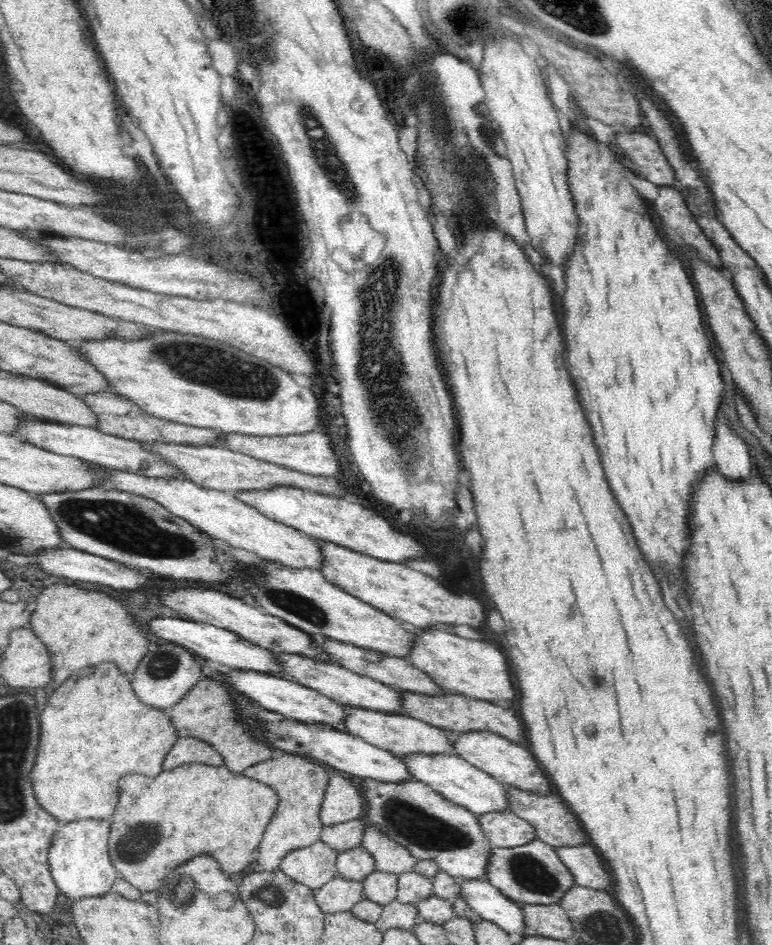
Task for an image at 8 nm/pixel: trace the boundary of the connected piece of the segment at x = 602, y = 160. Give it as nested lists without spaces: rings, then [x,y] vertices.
[[[575,122],[571,124],[568,145],[567,158],[567,179],[569,182],[569,191],[573,198],[574,208],[578,215],[577,241],[574,250],[565,262],[565,271],[563,272],[566,290],[564,292],[563,304],[566,310],[564,318],[564,338],[566,338],[567,368],[570,378],[577,388],[578,400],[582,405],[582,410],[586,419],[592,427],[592,438],[594,444],[598,447],[600,462],[606,475],[606,480],[610,489],[614,492],[618,504],[626,512],[630,524],[634,526],[634,536],[640,542],[638,546],[642,548],[642,554],[650,558],[654,566],[668,564],[670,574],[678,578],[678,584],[682,584],[682,570],[678,570],[684,550],[690,544],[688,536],[688,526],[686,526],[686,514],[688,514],[688,500],[692,500],[694,485],[705,475],[710,468],[716,468],[714,455],[711,446],[714,444],[715,420],[719,411],[720,400],[723,392],[722,377],[720,366],[710,347],[710,338],[706,334],[700,306],[698,306],[698,294],[694,290],[694,284],[682,265],[680,257],[669,248],[658,234],[658,228],[652,222],[648,205],[644,201],[640,191],[626,178],[627,164],[626,156],[620,148],[610,146],[606,143],[600,143],[594,133],[586,133],[579,128]]]

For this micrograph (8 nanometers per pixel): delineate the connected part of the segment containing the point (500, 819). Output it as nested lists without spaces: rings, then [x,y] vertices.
[[[511,811],[480,814],[478,822],[496,848],[524,846],[537,839],[534,827]]]

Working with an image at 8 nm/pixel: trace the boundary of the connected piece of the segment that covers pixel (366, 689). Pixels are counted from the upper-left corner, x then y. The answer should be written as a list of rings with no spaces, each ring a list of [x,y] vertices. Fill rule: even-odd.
[[[282,652],[276,657],[278,657],[278,663],[284,667],[284,673],[286,673],[288,679],[316,690],[337,703],[357,706],[366,710],[377,710],[378,712],[401,712],[402,692],[387,684],[367,676],[360,676],[332,661],[322,662],[321,660],[314,660],[313,658],[306,658],[297,654],[289,654],[289,652]]]

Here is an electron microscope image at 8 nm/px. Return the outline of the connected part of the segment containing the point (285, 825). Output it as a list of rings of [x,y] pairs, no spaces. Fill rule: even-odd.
[[[284,753],[277,759],[256,763],[250,768],[246,768],[243,774],[270,785],[280,797],[278,808],[266,826],[262,844],[258,846],[258,852],[256,852],[256,861],[260,865],[260,870],[275,871],[279,868],[281,860],[290,851],[320,841],[320,834],[325,826],[322,824],[319,814],[330,774],[320,763],[292,753]]]

